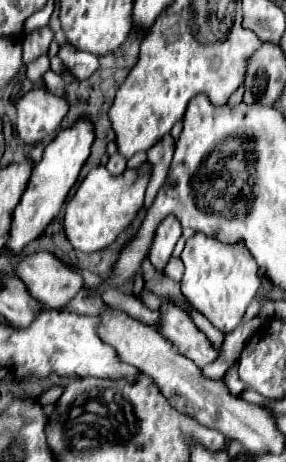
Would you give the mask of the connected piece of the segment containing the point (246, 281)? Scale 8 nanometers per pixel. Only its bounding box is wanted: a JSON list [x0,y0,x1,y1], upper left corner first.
[180,233,258,333]

